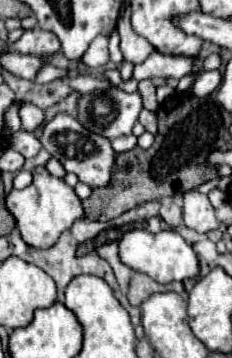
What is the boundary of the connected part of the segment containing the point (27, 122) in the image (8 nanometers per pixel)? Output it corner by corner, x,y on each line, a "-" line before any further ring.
23,102
23,106
19,106
19,116
21,116
21,128
27,132
33,132
37,126
43,124
43,110
31,102

